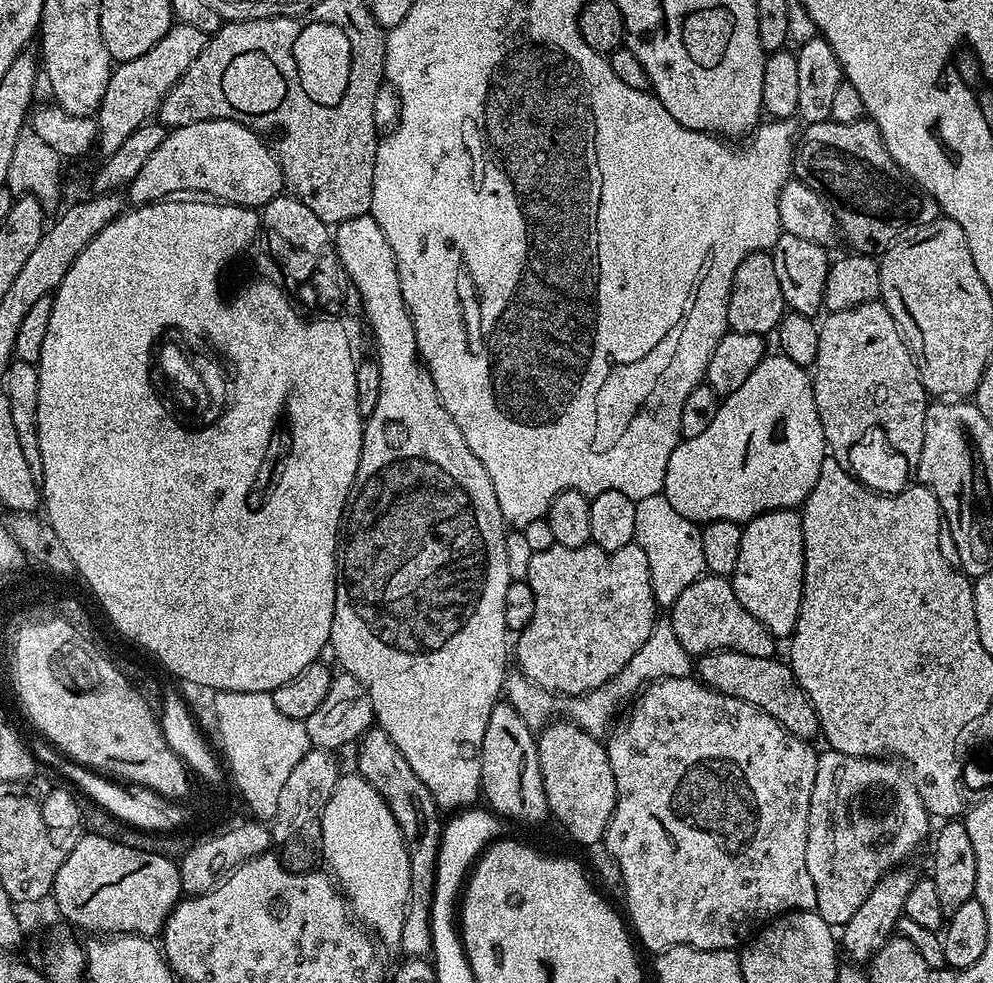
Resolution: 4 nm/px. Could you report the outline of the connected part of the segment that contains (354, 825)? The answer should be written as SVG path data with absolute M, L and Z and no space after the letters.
M359 774L351 775L341 775L337 780L334 798L328 801L324 814L318 821L322 826L322 852L325 857L336 856L330 872L338 881L351 915L369 933L375 934L381 945L396 946L402 938L402 926L406 922L408 900L411 898L411 864L408 857L410 848L380 789L375 784L366 782Z

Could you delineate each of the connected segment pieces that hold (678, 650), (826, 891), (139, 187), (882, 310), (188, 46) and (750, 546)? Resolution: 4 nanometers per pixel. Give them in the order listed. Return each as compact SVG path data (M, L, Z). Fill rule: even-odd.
M657 623L656 629L650 634L650 638L646 638L646 642L642 642L642 650L638 650L638 654L634 654L634 658L630 658L630 662L626 662L624 669L613 680L603 684L601 688L595 688L590 693L567 701L569 703L569 714L567 713L567 715L574 718L575 723L588 732L600 734L604 727L607 729L613 723L613 721L611 722L612 711L623 700L629 699L628 701L631 701L645 685L653 680L670 676L687 677L691 673L688 672L691 668L693 671L693 657L689 656L687 650L682 646L682 642L678 642L671 623Z
M849 756L843 761L840 773L832 784L832 792L824 796L824 804L832 811L829 818L828 837L820 840L820 828L816 822L808 825L808 841L806 842L806 866L810 870L810 878L814 878L816 891L815 911L821 918L833 926L842 926L866 902L866 894L874 890L874 886L904 860L928 836L930 817L922 798L916 789L916 783L903 767L884 758L861 758Z
M203 120L171 129L165 135L162 146L158 146L158 150L154 150L154 154L146 158L146 166L138 170L138 174L128 185L126 196L133 205L139 206L155 204L157 200L176 198L181 194L199 194L216 202L259 209L284 191L284 171L280 169L276 155L272 153L263 136L233 120Z
M879 299L825 317L819 325L818 358L812 372L825 445L831 451L849 449L853 441L878 427L891 447L906 457L908 412L916 412L916 420L925 424L930 402L903 332ZM916 400L920 400L920 408L912 408Z
M176 22L160 41L146 50L146 54L117 63L113 67L98 113L98 148L101 148L101 153L110 154L118 150L126 137L157 115L165 94L182 78L182 74L186 74L190 62L194 62L208 44L208 37L209 33L198 30L195 26Z
M794 508L763 512L747 521L743 529L738 566L730 577L734 594L738 594L738 602L742 602L774 638L791 637L798 622L804 589L804 535L800 512Z

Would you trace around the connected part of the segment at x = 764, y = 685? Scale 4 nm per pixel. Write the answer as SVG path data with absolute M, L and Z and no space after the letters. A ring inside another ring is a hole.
M712 650L708 655L699 657L698 676L714 691L750 702L750 706L777 720L799 740L815 741L815 736L821 735L818 714L810 698L794 678L791 667L783 659L780 659L781 661L776 659L772 656L758 658L731 650Z

